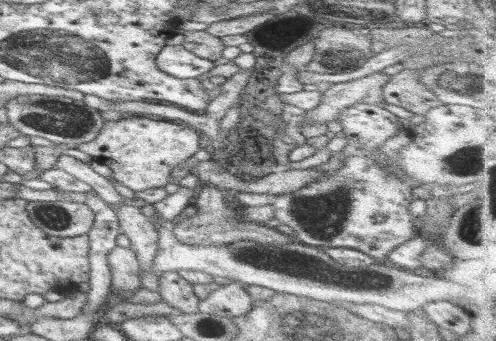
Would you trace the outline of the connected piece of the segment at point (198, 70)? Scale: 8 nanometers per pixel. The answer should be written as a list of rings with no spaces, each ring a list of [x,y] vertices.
[[[182,44],[165,45],[155,59],[157,69],[174,79],[195,79],[207,73],[214,65],[215,63],[186,51]]]

